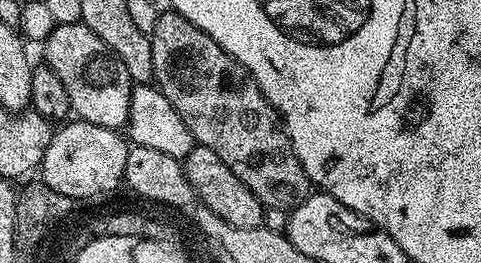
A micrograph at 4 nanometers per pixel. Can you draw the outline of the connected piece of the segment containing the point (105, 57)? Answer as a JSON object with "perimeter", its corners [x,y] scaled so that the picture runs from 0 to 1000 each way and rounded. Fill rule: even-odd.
{"perimeter":[[[170,80],[112,95],[106,137],[91,152],[89,186],[94,186],[91,247],[102,251],[106,274],[123,289],[131,335],[139,335],[143,414],[166,460],[206,471],[206,487],[231,487],[239,498],[249,498],[266,468],[281,323],[277,285],[264,274],[256,228],[247,228],[239,198],[231,198],[231,183],[222,183],[222,167],[214,167],[214,152],[198,137],[198,122],[189,122],[189,106],[181,106]]]}

